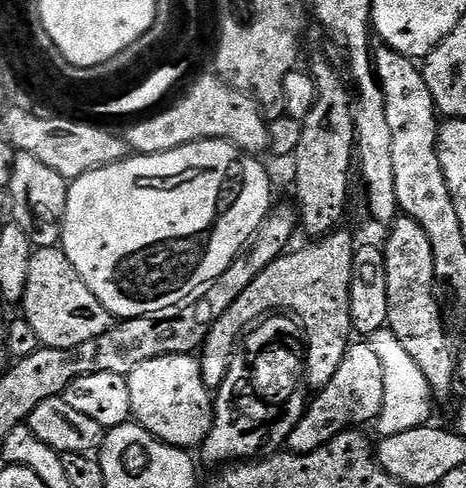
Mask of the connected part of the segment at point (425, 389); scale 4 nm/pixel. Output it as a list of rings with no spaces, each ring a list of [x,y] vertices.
[[[385,327],[368,337],[372,351],[380,358],[380,366],[384,366],[384,406],[380,410],[376,427],[382,434],[403,432],[413,428],[421,428],[430,416],[432,393],[428,379],[415,363],[415,359],[404,350],[396,334]]]

